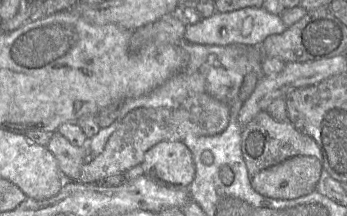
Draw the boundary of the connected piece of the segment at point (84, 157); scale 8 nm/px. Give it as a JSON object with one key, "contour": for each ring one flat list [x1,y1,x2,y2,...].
{"contour":[[57,131,52,133,47,148,55,157,65,181,78,180,82,166,96,157,92,154,89,156,87,144,74,146]]}

